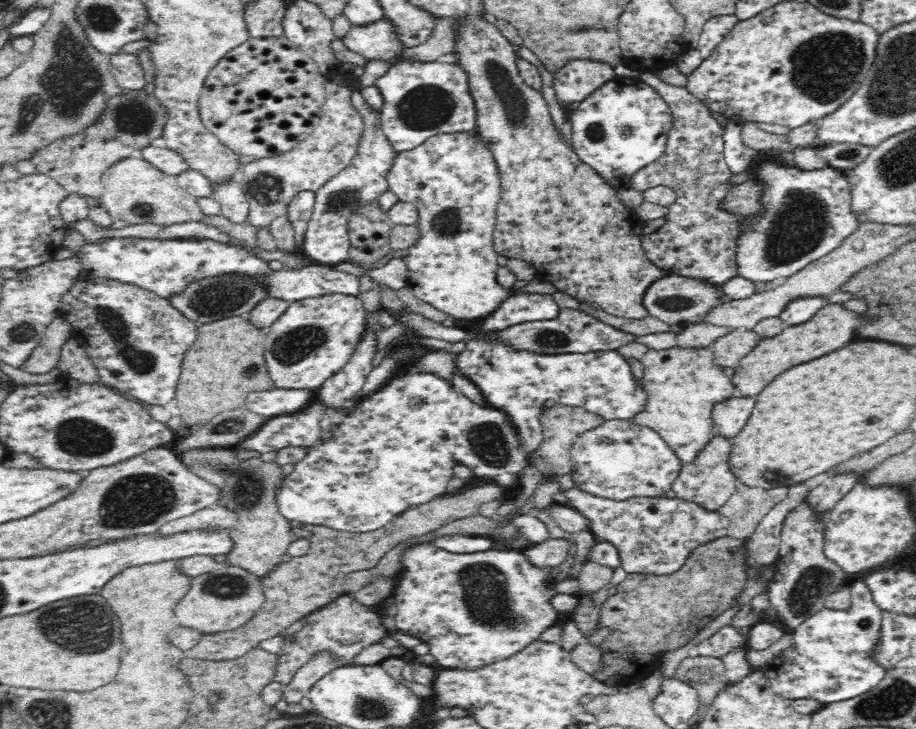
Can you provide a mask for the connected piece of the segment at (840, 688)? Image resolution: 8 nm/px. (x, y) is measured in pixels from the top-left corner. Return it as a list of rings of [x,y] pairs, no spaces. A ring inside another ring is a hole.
[[[862,577],[854,578],[849,585],[852,606],[845,611],[822,609],[808,620],[794,628],[794,644],[782,651],[770,666],[762,668],[774,692],[790,700],[814,699],[824,706],[860,696],[881,683],[887,669],[875,659],[873,654],[880,647],[883,610],[874,602],[871,590]]]

